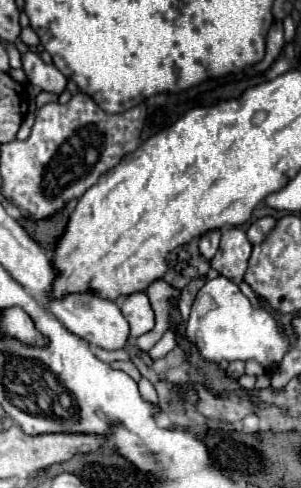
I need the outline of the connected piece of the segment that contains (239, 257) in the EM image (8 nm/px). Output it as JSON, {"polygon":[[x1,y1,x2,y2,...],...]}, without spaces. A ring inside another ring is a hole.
{"polygon":[[228,227,222,231,220,249,212,259,212,269,220,275,230,275,232,281,242,283,242,277,248,269,248,259,252,253,252,245,240,227]]}

